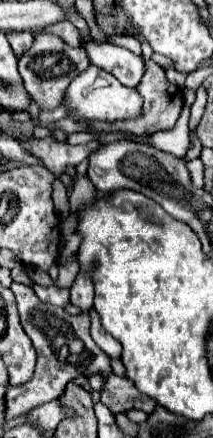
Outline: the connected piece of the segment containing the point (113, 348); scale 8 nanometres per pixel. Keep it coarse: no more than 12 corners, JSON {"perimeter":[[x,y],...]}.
{"perimeter":[[96,315],[92,317],[92,339],[110,357],[120,359],[122,347],[110,337]]}

